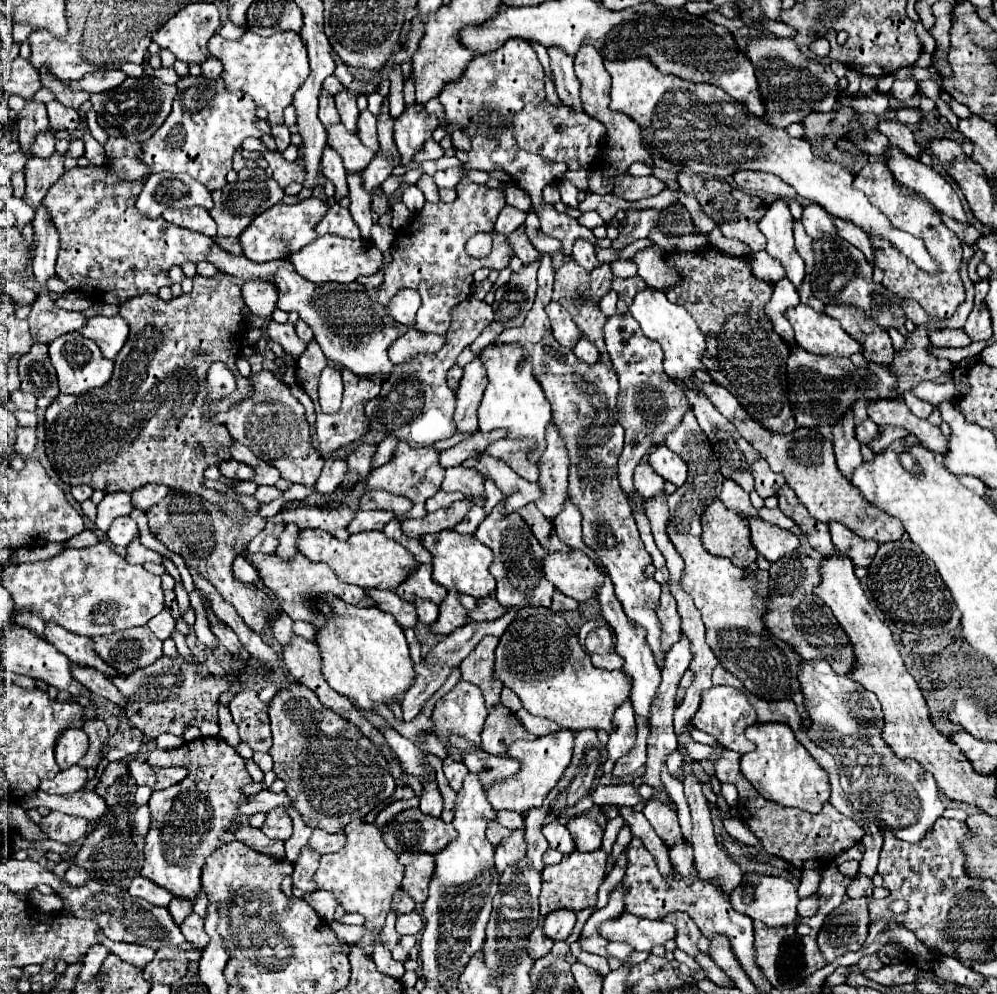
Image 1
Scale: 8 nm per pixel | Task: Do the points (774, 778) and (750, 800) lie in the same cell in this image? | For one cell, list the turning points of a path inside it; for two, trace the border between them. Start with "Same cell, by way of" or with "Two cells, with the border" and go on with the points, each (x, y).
Two cells, with the border (742, 755), (740, 761), (742, 775), (750, 781), (754, 789), (764, 799), (784, 807), (800, 809)

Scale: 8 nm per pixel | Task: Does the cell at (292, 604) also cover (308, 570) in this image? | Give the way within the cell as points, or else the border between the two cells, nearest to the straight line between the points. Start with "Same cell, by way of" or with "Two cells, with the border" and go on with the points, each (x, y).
Same cell, by way of (296, 597)

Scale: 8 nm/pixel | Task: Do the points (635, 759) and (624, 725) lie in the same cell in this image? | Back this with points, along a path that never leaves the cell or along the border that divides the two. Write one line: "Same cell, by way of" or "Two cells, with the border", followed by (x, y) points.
Two cells, with the border (616, 762), (624, 755), (627, 755), (632, 750), (632, 747), (635, 747), (637, 737), (635, 716)

